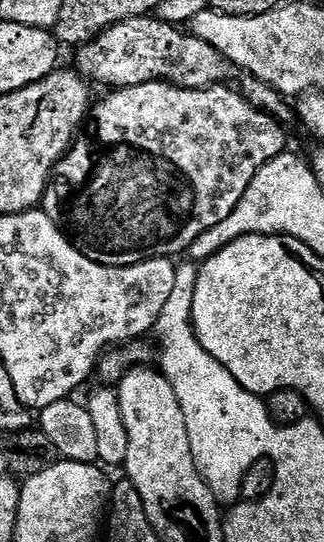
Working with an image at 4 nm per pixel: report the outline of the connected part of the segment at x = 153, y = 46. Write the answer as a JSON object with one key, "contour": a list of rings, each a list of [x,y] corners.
{"contour":[[[158,16],[130,18],[109,27],[92,42],[78,47],[74,65],[92,83],[122,88],[146,82],[169,82],[186,90],[207,90],[211,86],[230,83],[236,67],[213,44],[190,32],[182,34],[178,25],[163,22]]]}

